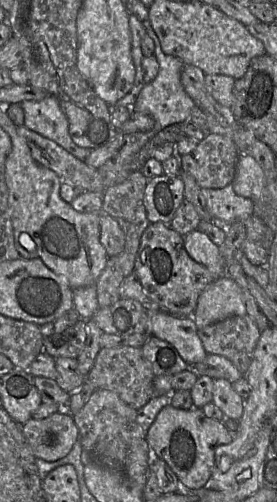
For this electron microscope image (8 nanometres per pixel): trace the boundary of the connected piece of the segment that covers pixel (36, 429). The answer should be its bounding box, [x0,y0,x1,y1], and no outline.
[22,410,79,462]

